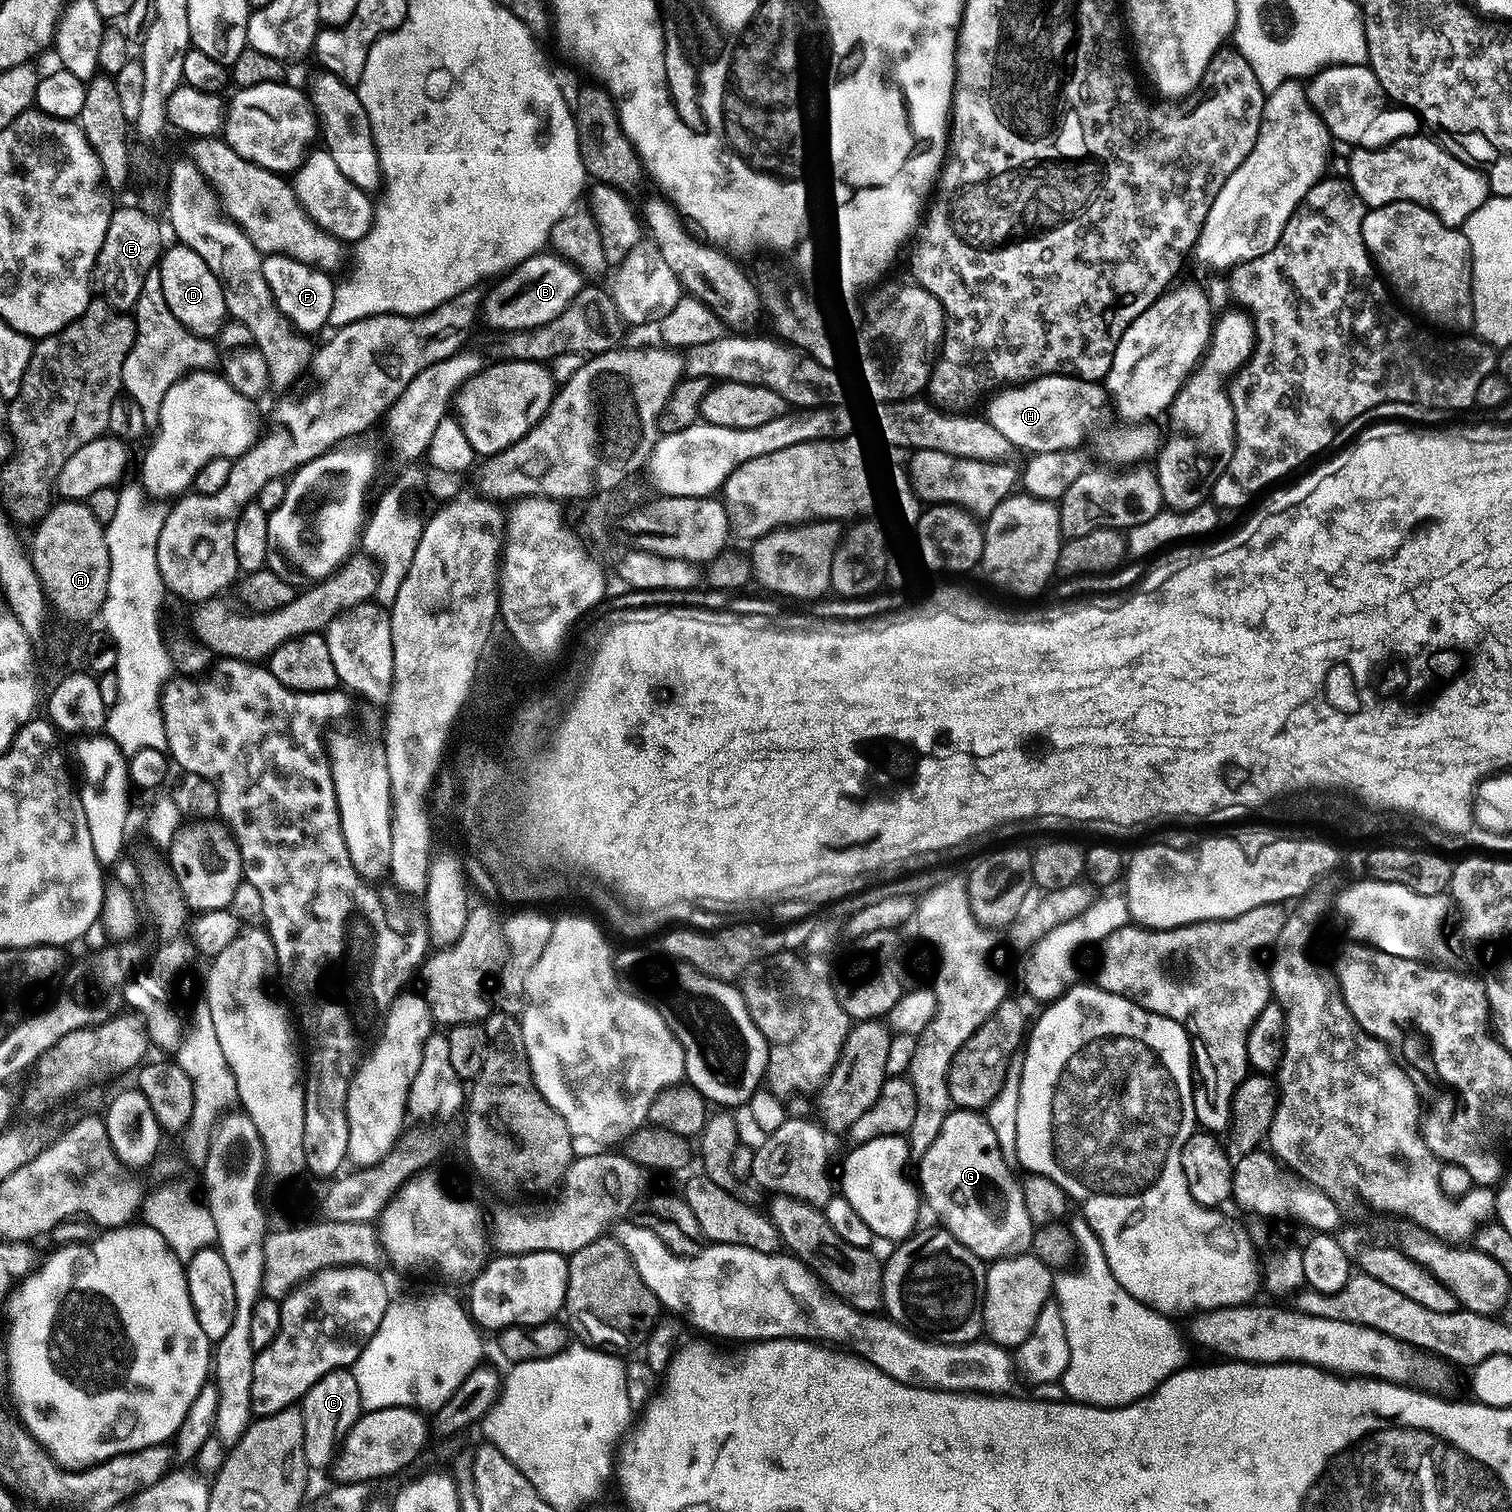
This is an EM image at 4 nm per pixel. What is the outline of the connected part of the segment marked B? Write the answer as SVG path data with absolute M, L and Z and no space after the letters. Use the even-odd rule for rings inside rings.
M537 254L526 258L503 273L482 296L482 320L496 332L513 332L542 326L556 318L571 304L584 287L584 278L572 264L555 254Z

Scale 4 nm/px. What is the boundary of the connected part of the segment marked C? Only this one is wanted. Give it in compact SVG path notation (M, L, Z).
M338 1369L322 1376L300 1401L304 1422L304 1452L311 1469L324 1469L334 1460L338 1443L362 1413L358 1384L351 1369Z

